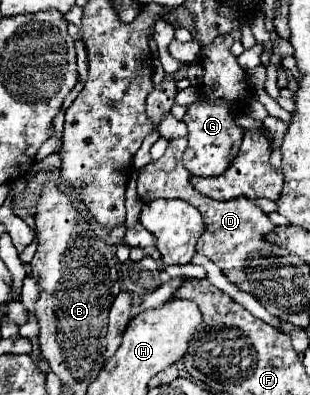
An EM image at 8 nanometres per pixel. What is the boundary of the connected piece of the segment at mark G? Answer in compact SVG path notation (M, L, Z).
M229 33L217 35L211 45L201 47L199 63L203 65L203 87L201 87L201 99L197 103L187 105L187 113L183 117L183 123L189 129L189 145L183 153L183 165L191 175L201 177L213 177L221 175L231 159L235 157L241 139L245 135L245 129L237 125L237 117L245 113L245 103L251 99L251 87L247 83L247 73L239 67L237 57L231 53L233 37Z

